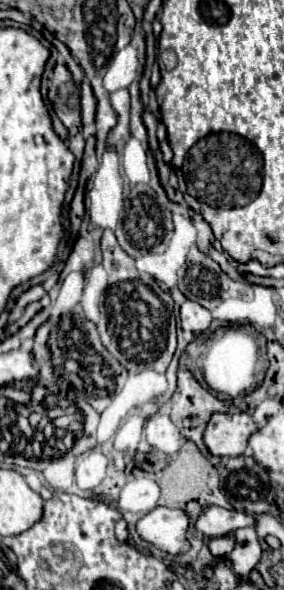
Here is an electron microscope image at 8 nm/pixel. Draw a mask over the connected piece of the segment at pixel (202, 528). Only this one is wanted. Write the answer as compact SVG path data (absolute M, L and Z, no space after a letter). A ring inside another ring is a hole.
M218 506L202 510L202 514L196 522L196 530L208 538L228 536L228 534L236 532L238 528L246 528L246 526L256 526L256 520L244 512L226 510L226 508L218 508Z

